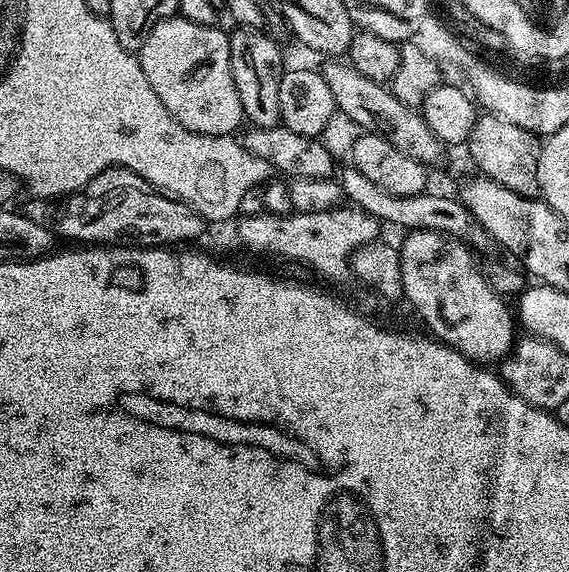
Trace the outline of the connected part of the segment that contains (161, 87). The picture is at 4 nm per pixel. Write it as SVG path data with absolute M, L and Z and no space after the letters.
M178 17L163 19L157 25L153 25L150 31L143 36L143 43L139 46L137 58L141 69L145 73L145 77L149 77L149 85L153 85L153 93L157 93L157 97L161 97L161 105L165 105L165 109L169 109L171 116L181 125L185 125L185 129L189 129L193 133L201 133L202 135L234 136L236 134L235 130L241 125L244 126L245 120L243 110L241 109L241 97L237 97L237 85L233 81L233 73L231 72L229 35L226 30L223 32L221 28L222 26L219 25L213 27L209 25L197 25L194 21L185 21Z

